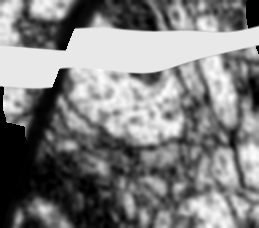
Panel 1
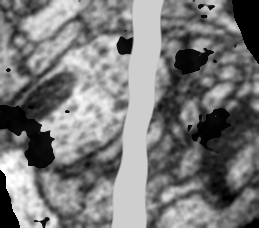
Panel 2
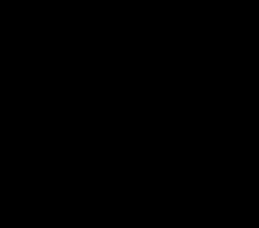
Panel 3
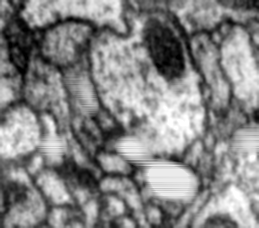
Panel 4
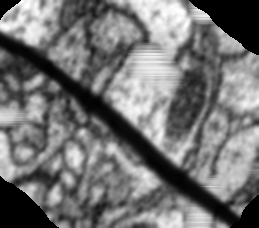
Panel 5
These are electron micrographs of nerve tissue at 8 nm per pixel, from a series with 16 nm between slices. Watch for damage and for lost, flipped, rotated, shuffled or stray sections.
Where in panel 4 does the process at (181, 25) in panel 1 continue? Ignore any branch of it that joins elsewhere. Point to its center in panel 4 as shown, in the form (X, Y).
(206, 55)

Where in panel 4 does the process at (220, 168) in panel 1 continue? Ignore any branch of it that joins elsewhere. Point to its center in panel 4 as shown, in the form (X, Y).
(249, 166)

